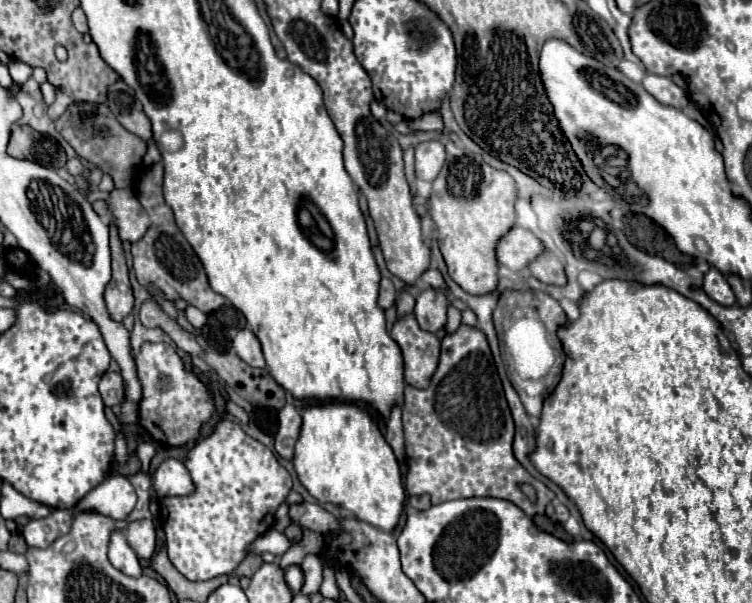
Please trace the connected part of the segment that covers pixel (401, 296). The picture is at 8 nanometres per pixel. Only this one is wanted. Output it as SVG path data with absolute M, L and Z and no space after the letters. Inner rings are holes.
M402 289L400 293L398 293L398 299L396 299L396 309L398 309L398 317L402 317L402 315L408 315L408 313L412 313L414 311L414 303L416 303L416 299L414 299L414 295L410 295L406 289Z

